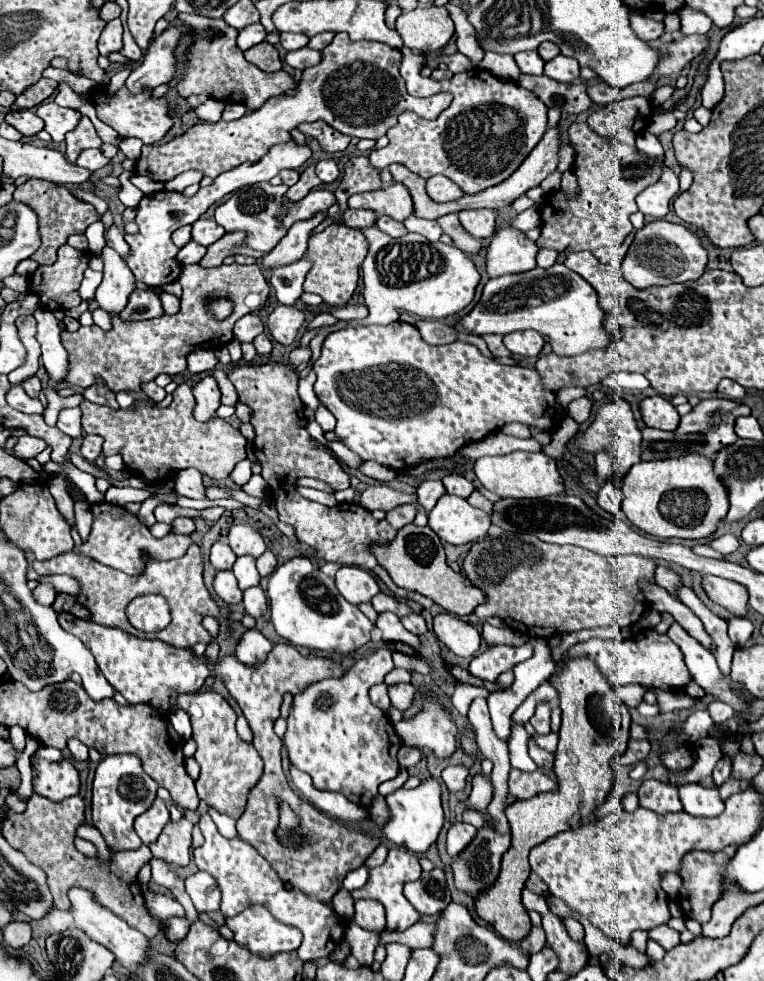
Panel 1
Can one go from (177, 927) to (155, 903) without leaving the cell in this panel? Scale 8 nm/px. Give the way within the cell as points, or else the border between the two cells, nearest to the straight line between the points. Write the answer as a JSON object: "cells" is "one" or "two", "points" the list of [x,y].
{"cells":"two","points":[[164,933],[165,922],[169,920],[170,917],[186,916]]}

